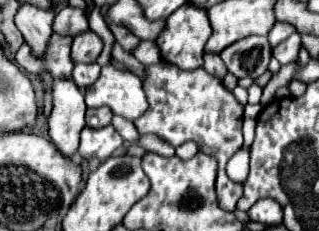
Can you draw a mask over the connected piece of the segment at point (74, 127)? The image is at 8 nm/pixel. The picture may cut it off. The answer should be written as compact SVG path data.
M54 78L52 80L52 112L50 112L50 138L56 148L72 156L78 150L80 132L84 124L84 96L72 78Z

